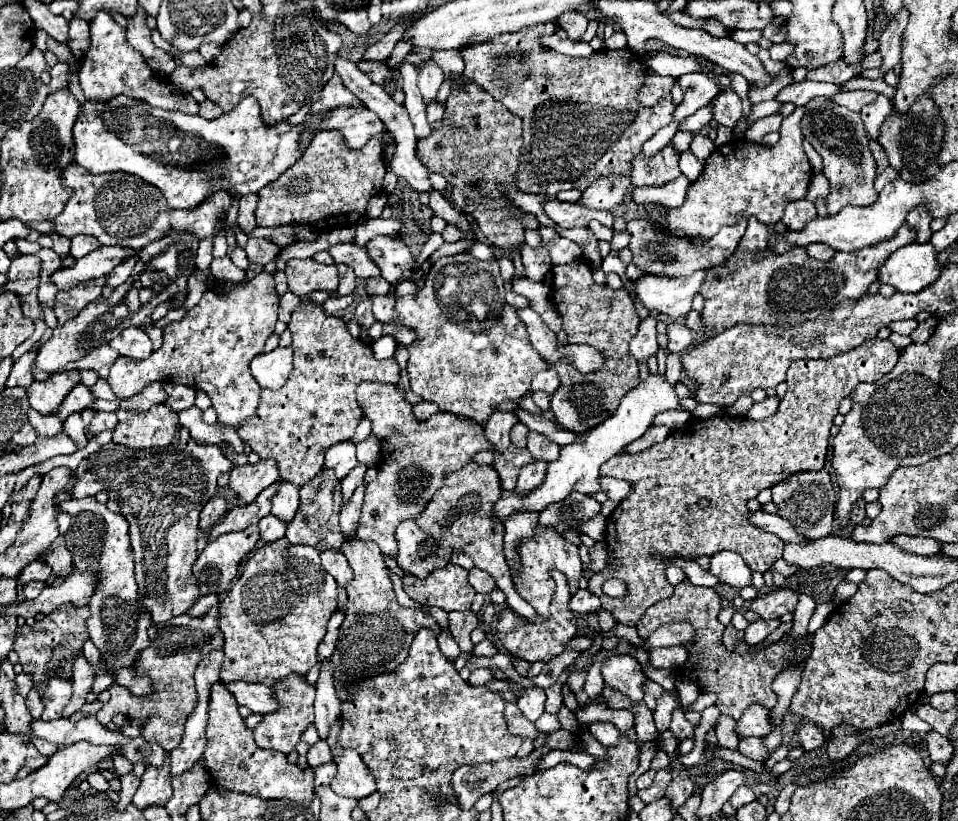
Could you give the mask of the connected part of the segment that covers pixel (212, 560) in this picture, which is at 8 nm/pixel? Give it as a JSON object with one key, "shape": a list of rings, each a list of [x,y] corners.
{"shape":[[[248,525],[244,531],[238,533],[226,533],[220,535],[216,541],[210,541],[206,545],[206,549],[198,555],[196,563],[194,563],[194,575],[198,579],[200,591],[206,593],[226,593],[228,587],[232,585],[232,581],[238,575],[238,565],[242,563],[242,559],[256,547],[256,543],[260,541],[260,531],[258,525]]]}

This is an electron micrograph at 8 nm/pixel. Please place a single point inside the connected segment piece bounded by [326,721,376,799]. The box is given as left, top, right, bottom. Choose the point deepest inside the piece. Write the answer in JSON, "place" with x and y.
{"place":[353,779]}

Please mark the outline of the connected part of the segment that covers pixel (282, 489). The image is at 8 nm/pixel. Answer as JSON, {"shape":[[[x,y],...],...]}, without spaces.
{"shape":[[[280,483],[274,499],[272,499],[272,515],[280,521],[288,523],[294,519],[296,507],[300,505],[300,487],[294,483]]]}

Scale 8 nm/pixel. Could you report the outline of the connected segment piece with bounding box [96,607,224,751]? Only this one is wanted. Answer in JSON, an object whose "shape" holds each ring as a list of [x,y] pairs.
{"shape":[[[214,607],[204,617],[180,615],[180,617],[170,619],[168,623],[152,625],[152,627],[156,627],[156,635],[152,639],[152,645],[140,653],[140,659],[136,661],[136,673],[138,675],[148,673],[154,681],[156,693],[152,693],[150,697],[138,699],[138,697],[130,695],[128,689],[114,683],[108,689],[112,693],[112,713],[98,713],[96,719],[104,725],[110,723],[110,719],[116,713],[124,713],[124,715],[128,715],[128,719],[134,719],[134,721],[146,719],[146,725],[142,729],[144,739],[158,743],[160,747],[164,747],[164,751],[176,749],[182,739],[184,723],[196,707],[194,671],[196,671],[200,659],[204,659],[204,655],[208,655],[208,651],[224,647],[224,635],[220,631],[218,617],[220,617],[220,611],[218,611],[218,607]]]}

